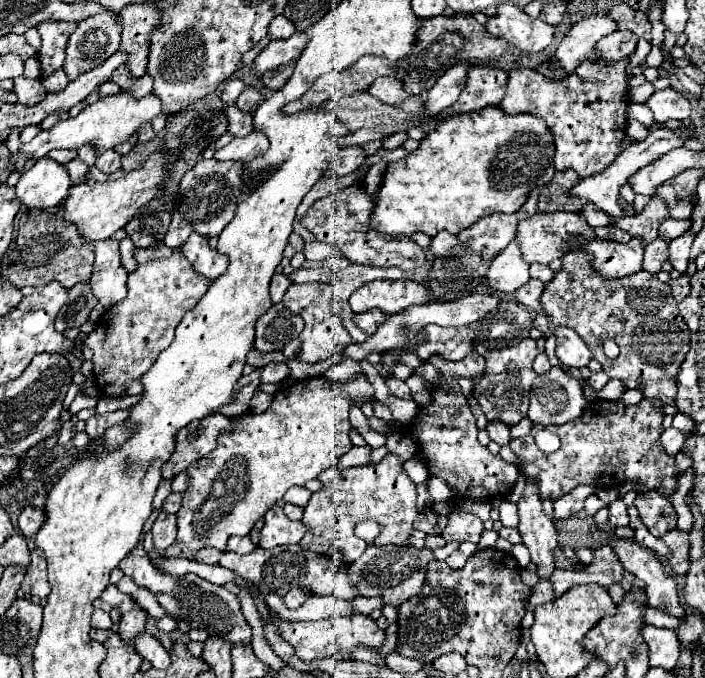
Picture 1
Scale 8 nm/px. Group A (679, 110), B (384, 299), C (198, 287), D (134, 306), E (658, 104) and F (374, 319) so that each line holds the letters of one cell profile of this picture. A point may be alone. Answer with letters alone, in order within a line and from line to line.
A E
B
C D
F

